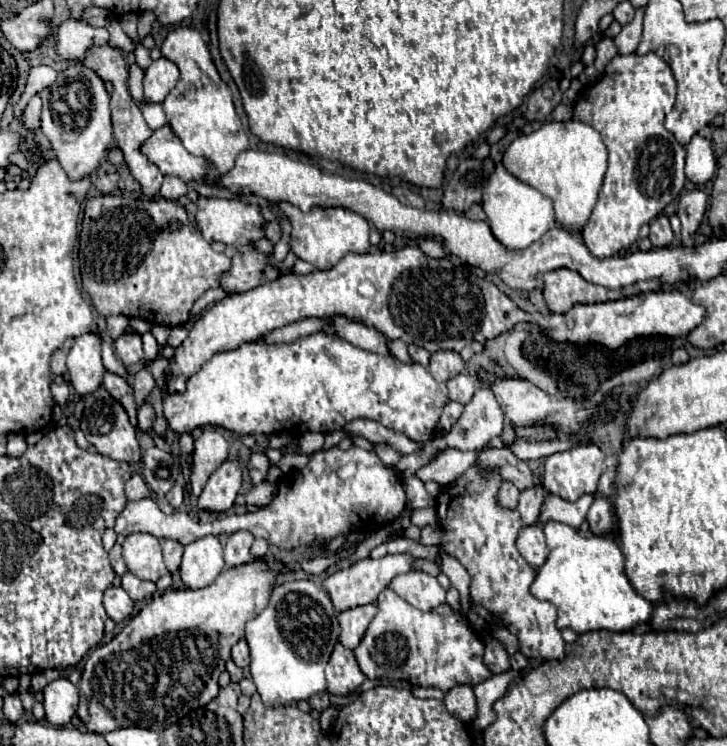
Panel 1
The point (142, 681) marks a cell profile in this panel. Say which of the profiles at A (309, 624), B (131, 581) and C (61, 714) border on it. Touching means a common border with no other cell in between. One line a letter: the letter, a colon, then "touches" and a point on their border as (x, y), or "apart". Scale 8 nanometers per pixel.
A: touches (260, 612)
B: touches (152, 596)
C: touches (79, 699)

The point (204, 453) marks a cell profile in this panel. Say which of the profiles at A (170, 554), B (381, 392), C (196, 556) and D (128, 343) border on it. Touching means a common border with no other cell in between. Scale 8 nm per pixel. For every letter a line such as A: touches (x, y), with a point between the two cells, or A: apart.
A: apart
B: touches (208, 426)
C: apart
D: apart

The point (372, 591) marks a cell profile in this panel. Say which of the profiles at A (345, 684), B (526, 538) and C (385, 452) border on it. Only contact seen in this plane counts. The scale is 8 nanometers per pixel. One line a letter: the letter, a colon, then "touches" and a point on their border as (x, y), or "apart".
A: apart
B: apart
C: apart

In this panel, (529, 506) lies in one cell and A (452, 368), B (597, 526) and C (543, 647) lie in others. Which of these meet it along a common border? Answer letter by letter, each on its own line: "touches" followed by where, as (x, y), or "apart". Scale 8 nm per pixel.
A: apart
B: apart
C: touches (520, 516)

